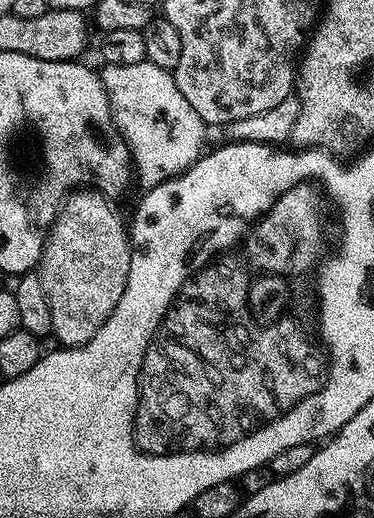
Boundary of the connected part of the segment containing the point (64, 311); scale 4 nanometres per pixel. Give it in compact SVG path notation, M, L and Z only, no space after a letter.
M100 191L77 193L65 201L53 230L48 230L45 248L41 250L39 276L47 303L51 307L52 336L61 347L86 345L100 331L115 311L123 291L127 287L127 271L131 271L131 233L121 222L121 217L109 206L110 198Z

